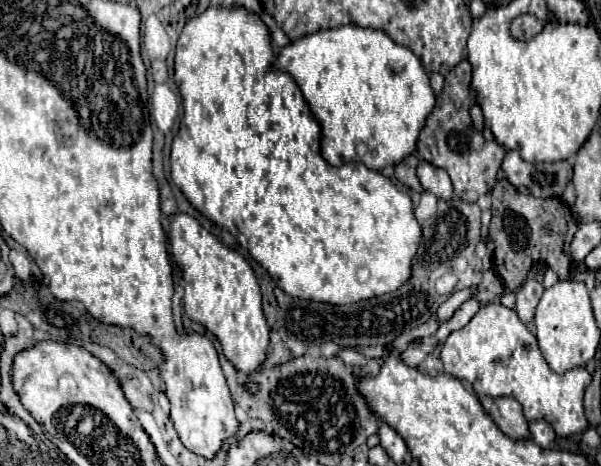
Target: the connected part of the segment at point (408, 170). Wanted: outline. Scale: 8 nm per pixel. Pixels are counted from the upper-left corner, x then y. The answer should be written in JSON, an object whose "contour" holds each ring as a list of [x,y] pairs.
{"contour":[[[411,153],[411,155],[405,157],[399,165],[395,165],[395,177],[397,177],[403,185],[407,185],[407,187],[411,187],[411,189],[415,189],[415,191],[421,191],[421,185],[419,185],[417,177],[415,177],[417,163],[419,163],[417,157]]]}

